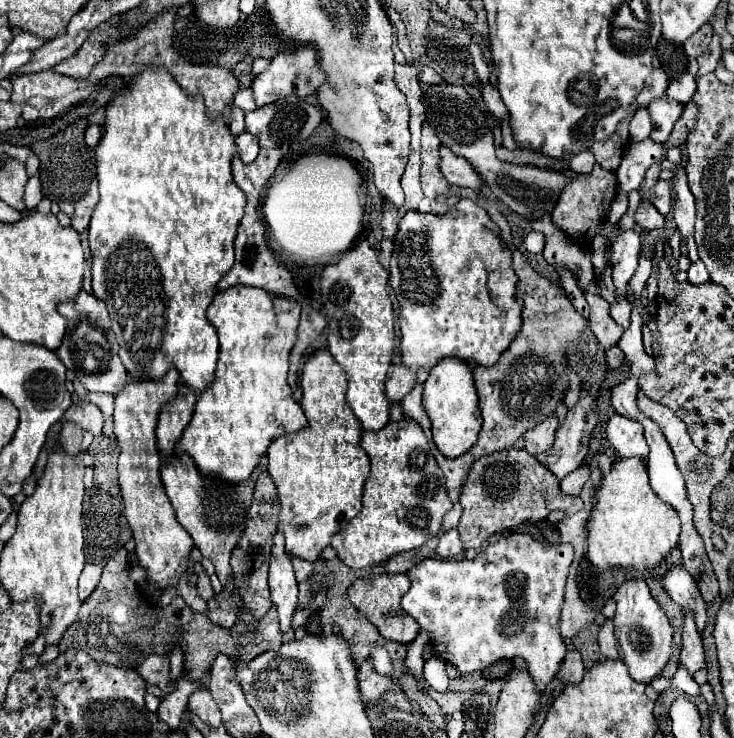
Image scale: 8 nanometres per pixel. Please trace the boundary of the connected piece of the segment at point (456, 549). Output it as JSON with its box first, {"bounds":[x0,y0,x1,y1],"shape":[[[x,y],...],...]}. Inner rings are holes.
{"bounds":[437,529,463,559],"shape":[[[451,529],[451,531],[441,533],[439,545],[437,545],[437,555],[441,559],[451,559],[451,557],[455,557],[461,551],[463,551],[463,541],[461,541],[457,529]]]}

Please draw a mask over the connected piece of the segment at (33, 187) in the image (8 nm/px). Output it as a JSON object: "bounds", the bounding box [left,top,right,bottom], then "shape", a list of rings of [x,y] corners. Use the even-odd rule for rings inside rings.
{"bounds":[25,173,43,209],"shape":[[[35,173],[29,181],[27,181],[27,187],[25,187],[25,203],[27,203],[27,209],[35,209],[39,205],[43,197],[43,191],[41,191],[41,179],[39,179],[39,173]]]}

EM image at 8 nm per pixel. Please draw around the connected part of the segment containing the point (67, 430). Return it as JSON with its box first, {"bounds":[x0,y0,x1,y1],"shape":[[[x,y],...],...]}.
{"bounds":[61,421,83,455],"shape":[[[65,421],[63,429],[61,429],[63,449],[67,449],[67,453],[71,453],[71,455],[79,455],[81,453],[81,441],[83,441],[83,429],[71,421]]]}

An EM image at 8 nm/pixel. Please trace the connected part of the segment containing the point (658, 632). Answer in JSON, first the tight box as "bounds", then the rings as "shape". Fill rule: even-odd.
{"bounds":[613,579,673,685],"shape":[[[629,579],[621,583],[617,593],[613,595],[617,601],[617,611],[613,617],[615,623],[615,637],[617,639],[617,649],[621,653],[621,661],[629,667],[629,675],[637,683],[649,685],[651,679],[661,673],[665,663],[669,661],[671,655],[671,637],[673,629],[669,625],[669,619],[665,617],[663,609],[655,603],[655,599],[649,593],[649,587],[643,579]],[[647,635],[649,645],[643,645],[641,637]]]}

